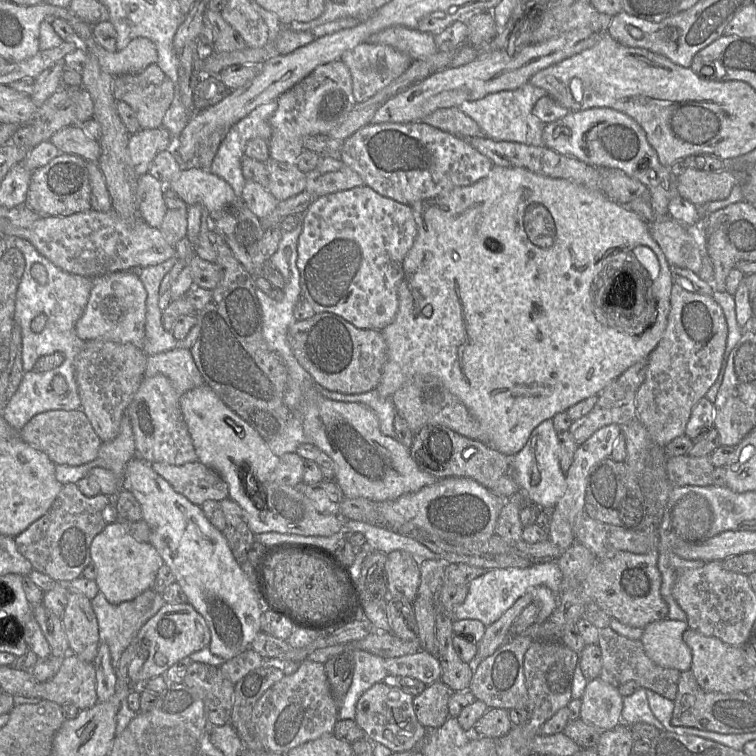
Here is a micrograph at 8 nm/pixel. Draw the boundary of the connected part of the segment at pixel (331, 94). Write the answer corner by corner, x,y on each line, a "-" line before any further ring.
341,60
316,67
307,77
277,98
277,109
270,118
270,158
278,162
296,164
304,151
304,138
327,135
346,119
356,104
351,73

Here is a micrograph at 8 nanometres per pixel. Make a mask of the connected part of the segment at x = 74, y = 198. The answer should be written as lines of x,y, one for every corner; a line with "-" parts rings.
60,153
47,165
31,174
24,205
41,217
68,216
91,208
91,187
86,160
80,156

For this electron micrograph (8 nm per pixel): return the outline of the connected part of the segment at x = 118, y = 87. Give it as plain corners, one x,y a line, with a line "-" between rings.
153,63
140,73
114,76
112,92
115,100
131,106
141,129
156,129
173,100
174,85

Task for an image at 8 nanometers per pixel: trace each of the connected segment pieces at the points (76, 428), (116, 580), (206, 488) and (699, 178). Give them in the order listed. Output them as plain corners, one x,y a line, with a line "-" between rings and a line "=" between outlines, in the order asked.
81,409
49,410
39,413
18,431
18,436
32,447
45,453
54,464
66,466
80,466
95,460
102,443
=
119,522
109,523
94,537
90,546
91,560
96,567
96,584
107,601
113,605
135,599
152,588
159,568
164,564
149,542
139,542
129,535
=
196,461
180,466
154,462
151,468
179,494
201,506
208,500
229,498
227,483
211,468
=
687,168
677,177
678,194
697,207
726,199
734,185
736,185
735,172
728,168
721,172

